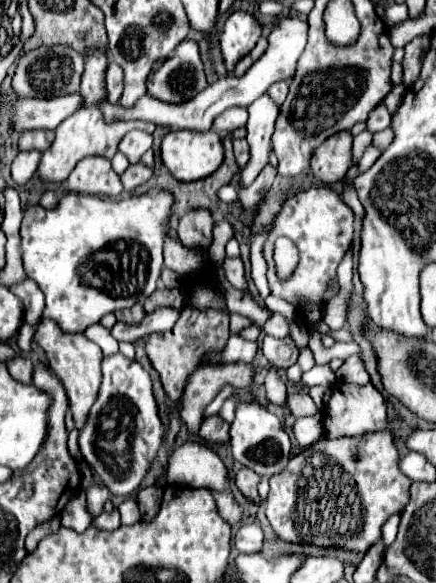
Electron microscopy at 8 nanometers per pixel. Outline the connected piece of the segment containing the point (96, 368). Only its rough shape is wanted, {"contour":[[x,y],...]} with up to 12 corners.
{"contour":[[40,321],[34,341],[68,393],[76,429],[100,389],[102,349]]}

